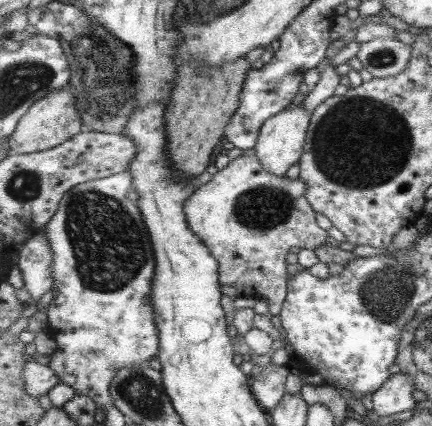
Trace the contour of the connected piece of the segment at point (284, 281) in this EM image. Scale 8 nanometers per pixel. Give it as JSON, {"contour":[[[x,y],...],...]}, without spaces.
{"contour":[[[255,149],[246,150],[241,156],[232,160],[224,169],[214,174],[212,179],[203,186],[200,186],[194,193],[194,196],[186,202],[186,217],[189,219],[190,227],[198,234],[198,237],[205,241],[205,244],[210,248],[214,257],[219,261],[220,282],[224,295],[233,295],[234,297],[265,297],[271,304],[271,312],[273,315],[281,315],[285,299],[288,295],[289,276],[288,263],[286,257],[288,253],[294,249],[298,250],[313,250],[326,245],[328,241],[328,230],[322,229],[316,221],[316,211],[310,205],[309,199],[306,197],[309,185],[302,179],[290,179],[290,177],[278,177],[274,173],[268,173],[265,166],[262,165]]]}

